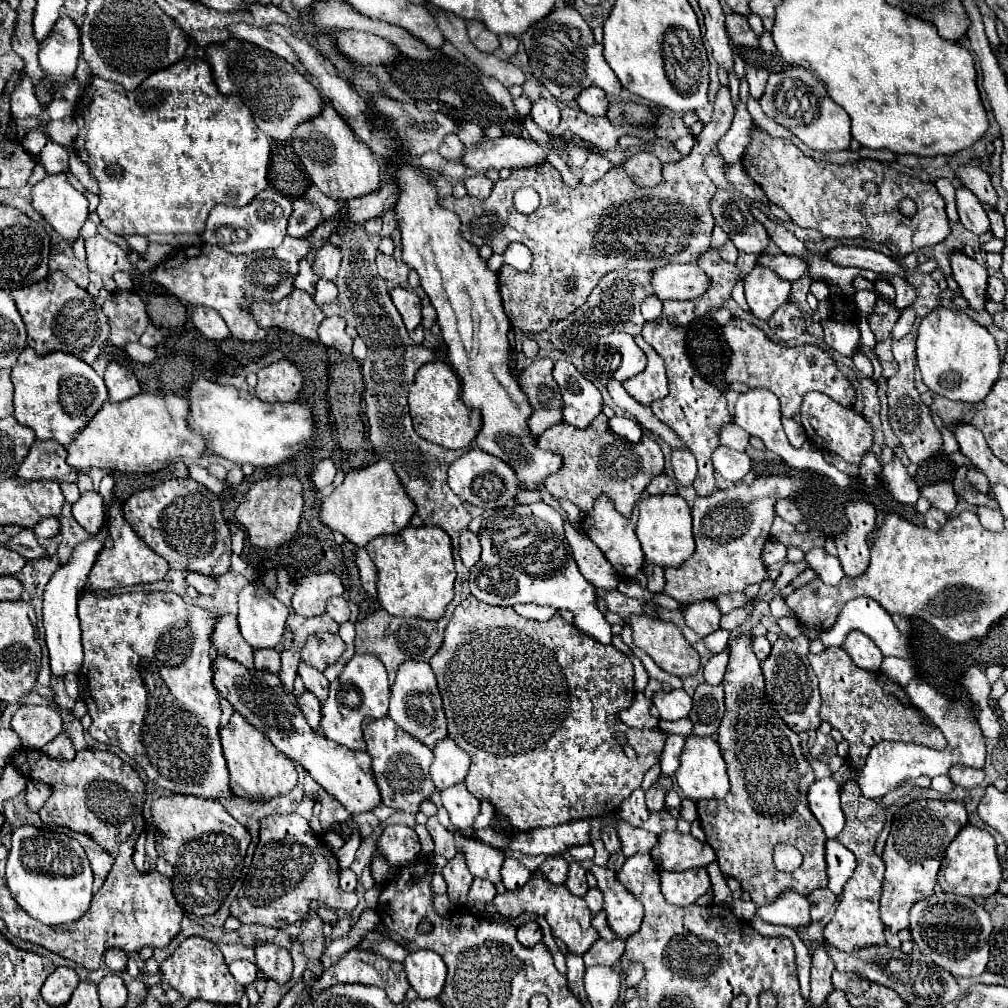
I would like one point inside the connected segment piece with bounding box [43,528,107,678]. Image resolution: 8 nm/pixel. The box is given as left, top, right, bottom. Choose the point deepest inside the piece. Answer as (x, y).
(62, 634)

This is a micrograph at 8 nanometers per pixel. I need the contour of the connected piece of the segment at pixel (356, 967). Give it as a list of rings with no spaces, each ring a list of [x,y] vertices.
[[[351,950],[347,952],[337,964],[333,964],[331,968],[325,968],[325,972],[321,974],[321,978],[313,984],[311,992],[309,992],[309,998],[311,994],[317,994],[319,990],[327,990],[335,984],[363,984],[363,986],[381,986],[387,996],[391,998],[391,1002],[399,1004],[405,1000],[405,994],[409,990],[409,982],[405,978],[405,972],[403,972],[403,966],[397,964],[397,962],[389,962],[389,968],[387,968],[387,960],[381,960],[381,958],[375,958],[373,954],[369,952],[361,952],[361,950]]]

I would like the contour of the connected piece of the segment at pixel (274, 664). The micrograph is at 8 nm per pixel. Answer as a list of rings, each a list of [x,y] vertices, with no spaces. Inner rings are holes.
[[[255,650],[255,668],[277,674],[281,666],[277,650]]]

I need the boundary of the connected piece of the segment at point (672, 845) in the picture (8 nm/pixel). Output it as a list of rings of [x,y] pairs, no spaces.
[[[677,830],[659,836],[659,844],[651,850],[651,856],[659,860],[661,870],[683,872],[689,868],[707,868],[717,860],[715,850],[709,844],[699,842],[691,834],[679,834]]]

